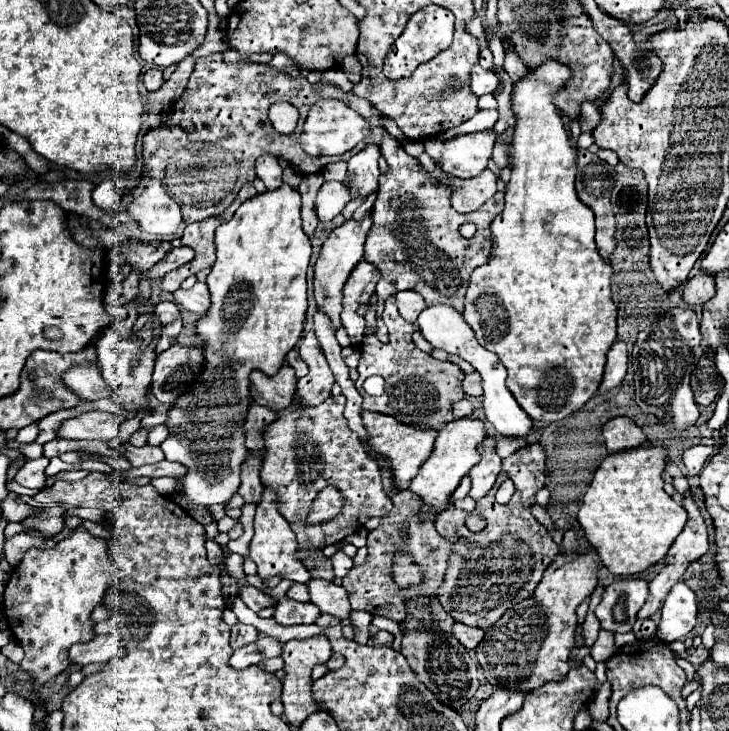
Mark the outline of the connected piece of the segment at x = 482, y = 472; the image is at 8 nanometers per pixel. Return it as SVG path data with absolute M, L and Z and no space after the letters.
M487 436L483 440L483 444L479 446L479 454L481 454L481 462L477 466L473 466L469 472L469 478L471 478L469 496L475 500L483 498L493 488L495 478L501 472L501 458L495 452L493 436Z

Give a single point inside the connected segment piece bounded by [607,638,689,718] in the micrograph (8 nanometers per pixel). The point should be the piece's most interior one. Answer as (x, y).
(644, 662)

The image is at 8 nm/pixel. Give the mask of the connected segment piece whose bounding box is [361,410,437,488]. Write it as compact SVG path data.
M361 412L365 428L369 430L369 442L371 446L385 458L389 458L389 464L393 468L395 486L397 488L409 488L409 482L417 476L417 470L421 464L429 458L433 452L433 442L437 438L437 430L425 430L419 426L405 426L403 422L397 422L393 416L387 414L375 414L375 412Z

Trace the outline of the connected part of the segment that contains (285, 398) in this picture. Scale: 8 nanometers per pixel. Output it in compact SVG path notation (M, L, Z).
M283 364L273 376L267 376L261 370L253 370L249 374L253 400L261 406L267 406L269 410L281 410L291 404L295 382L295 370L289 364Z

